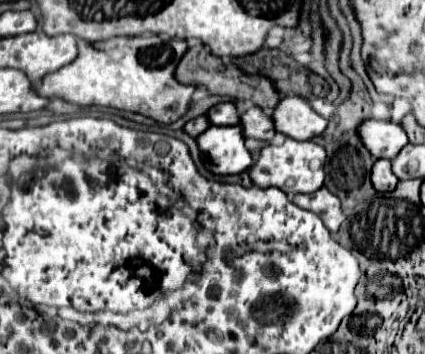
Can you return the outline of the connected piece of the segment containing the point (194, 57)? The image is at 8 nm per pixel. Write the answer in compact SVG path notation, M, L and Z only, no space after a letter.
M187 40L189 48L185 52L185 56L181 58L181 64L177 64L177 82L179 84L191 84L191 86L203 86L207 88L209 94L213 96L229 96L233 100L243 100L243 102L253 102L255 106L259 106L263 112L273 112L273 108L279 102L279 92L273 88L273 84L263 78L263 76L247 76L243 72L239 72L235 66L225 66L221 58L213 56L199 40Z

